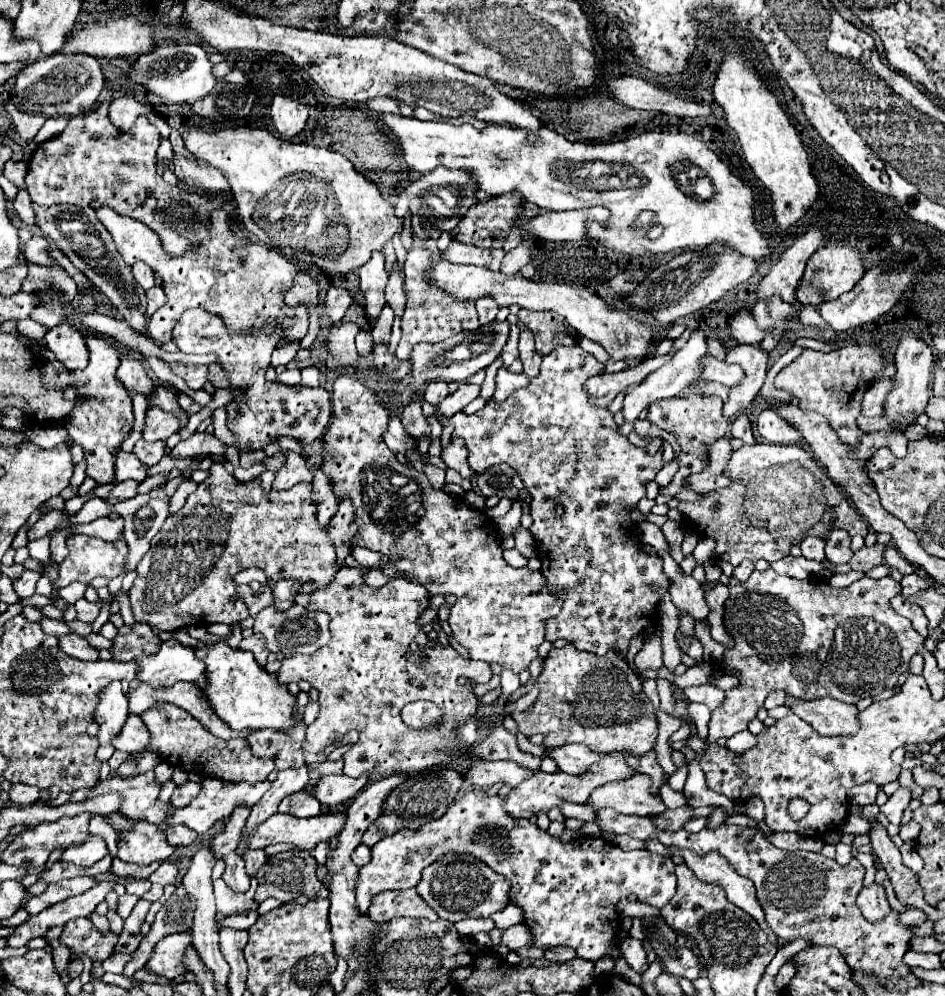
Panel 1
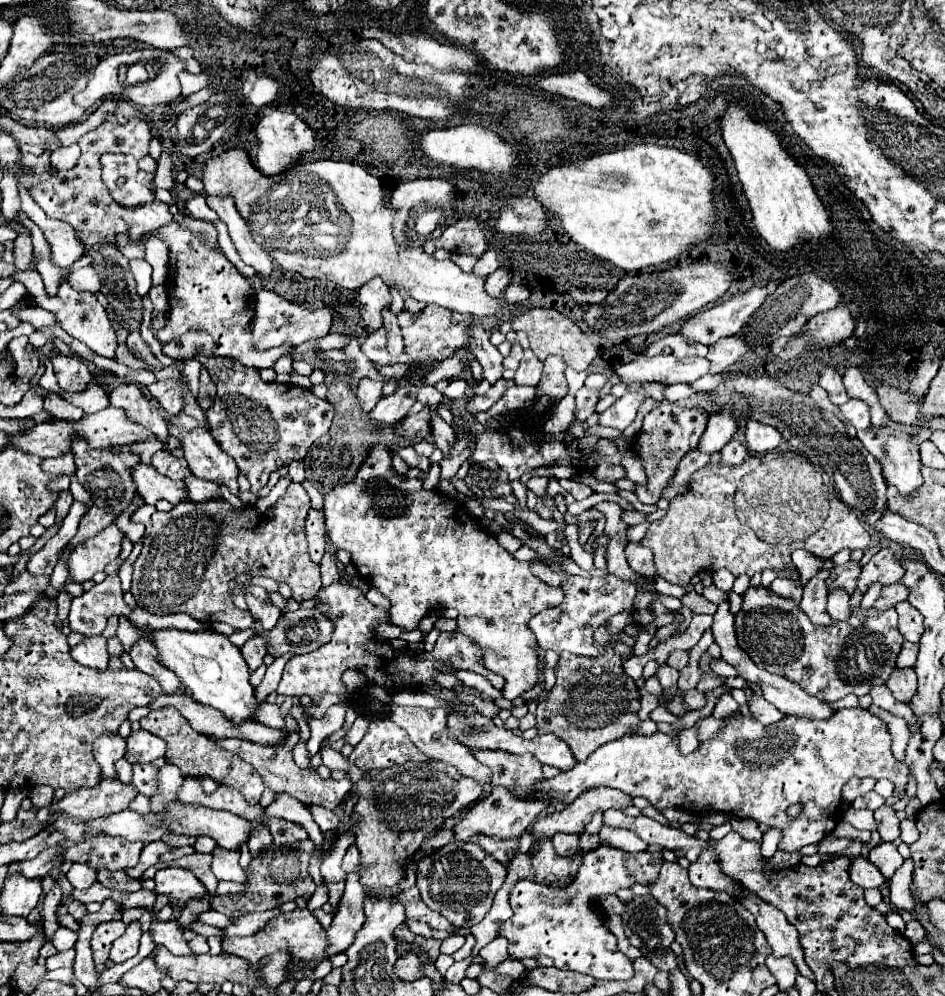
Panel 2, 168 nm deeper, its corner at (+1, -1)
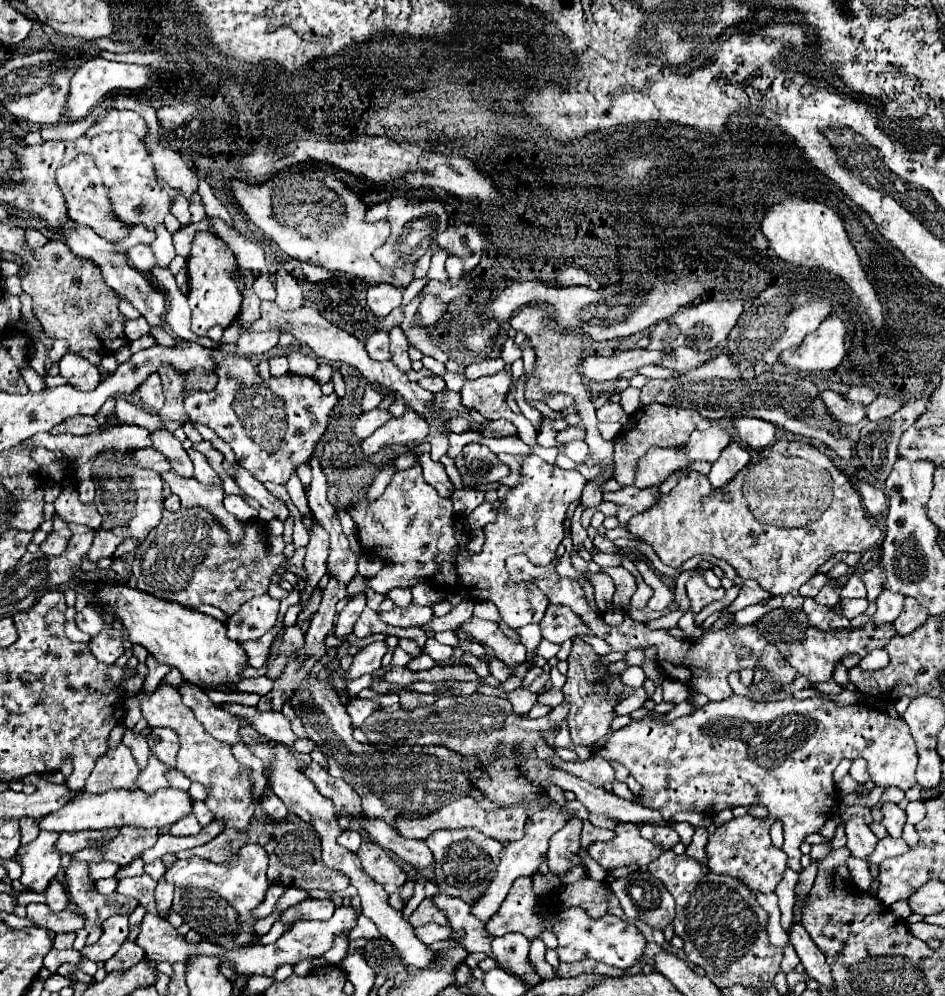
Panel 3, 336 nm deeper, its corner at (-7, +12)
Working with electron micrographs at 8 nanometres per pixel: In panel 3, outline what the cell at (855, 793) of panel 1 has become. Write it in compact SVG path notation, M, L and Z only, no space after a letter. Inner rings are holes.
M854 760L852 766L850 766L850 776L856 780L856 782L868 782L870 780L870 774L866 770L866 760Z

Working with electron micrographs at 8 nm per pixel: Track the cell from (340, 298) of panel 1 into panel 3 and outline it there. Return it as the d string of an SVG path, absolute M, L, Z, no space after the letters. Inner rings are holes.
M244 332L238 342L224 344L222 350L236 356L258 356L272 350L278 344L280 332Z

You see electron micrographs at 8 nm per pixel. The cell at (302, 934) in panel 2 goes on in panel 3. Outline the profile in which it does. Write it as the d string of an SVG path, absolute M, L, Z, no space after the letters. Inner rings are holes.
M304 900L304 902L300 902L300 904L296 904L296 906L290 906L288 910L284 910L284 914L282 914L282 922L288 922L288 924L292 924L292 922L296 922L296 920L300 920L300 918L320 918L320 920L328 920L332 914L334 914L334 910L336 910L336 906L334 906L334 902L332 900Z

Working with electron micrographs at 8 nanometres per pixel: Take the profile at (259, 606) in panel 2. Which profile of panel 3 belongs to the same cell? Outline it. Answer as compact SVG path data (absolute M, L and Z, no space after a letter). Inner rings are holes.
M268 594L248 600L238 608L236 614L232 614L226 622L228 638L236 642L246 640L258 640L264 636L278 620L278 600L272 600ZM242 622L242 624L240 624Z

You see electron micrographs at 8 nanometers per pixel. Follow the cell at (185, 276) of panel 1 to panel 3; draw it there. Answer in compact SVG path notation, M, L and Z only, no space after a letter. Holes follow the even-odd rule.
M198 232L192 242L192 254L190 254L190 268L188 268L188 282L190 282L190 296L188 304L192 308L192 332L204 336L208 328L222 326L228 328L240 312L242 294L236 288L236 282L230 276L230 268L234 266L234 254L232 250L218 240L212 232Z

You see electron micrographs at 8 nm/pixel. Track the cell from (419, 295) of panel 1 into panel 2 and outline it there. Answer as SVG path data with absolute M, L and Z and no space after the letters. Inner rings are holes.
M426 305L418 315L412 315L410 311L400 311L398 313L398 325L404 335L404 353L416 361L442 361L450 357L454 351L464 349L470 341L468 335L468 325L466 323L454 323L452 321L452 311L442 309L440 305Z

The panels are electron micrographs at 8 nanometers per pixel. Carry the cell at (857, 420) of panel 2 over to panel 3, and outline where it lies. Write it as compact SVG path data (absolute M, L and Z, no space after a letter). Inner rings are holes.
M822 392L820 398L822 402L826 402L826 410L830 412L832 420L836 420L842 426L858 424L866 416L862 404L852 404L846 398L838 396L836 392Z

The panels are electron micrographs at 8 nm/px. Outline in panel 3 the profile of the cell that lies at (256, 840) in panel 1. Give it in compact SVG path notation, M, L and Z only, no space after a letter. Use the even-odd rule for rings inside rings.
M162 788L158 792L142 792L142 790L110 790L104 794L88 794L78 792L78 796L66 804L66 808L60 808L58 812L52 812L50 816L40 818L42 830L54 830L54 832L76 832L76 830L100 830L100 828L112 828L112 826L136 826L136 828L166 828L180 820L182 816L190 814L190 796L184 790L176 788Z

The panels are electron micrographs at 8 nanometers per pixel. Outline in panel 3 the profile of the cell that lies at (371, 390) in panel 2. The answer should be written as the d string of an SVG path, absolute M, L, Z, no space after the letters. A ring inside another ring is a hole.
M368 384L368 386L366 386L366 394L364 394L364 398L362 398L362 404L360 404L362 412L368 412L368 410L376 408L376 406L382 402L382 396L380 396L376 390L372 390L370 386L374 386L374 384Z

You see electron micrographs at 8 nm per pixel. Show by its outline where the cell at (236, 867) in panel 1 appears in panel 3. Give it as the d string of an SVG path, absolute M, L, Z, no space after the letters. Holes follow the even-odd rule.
M160 682L150 696L146 696L144 690L140 690L138 704L140 704L142 716L148 722L148 726L152 726L152 728L166 726L180 734L180 752L176 758L176 768L180 772L184 772L192 782L200 782L202 786L210 788L208 796L204 800L204 804L210 808L210 812L216 818L226 820L226 828L244 830L250 824L250 818L254 812L254 802L252 802L252 794L250 794L252 784L248 778L250 770L234 760L230 746L220 740L214 740L202 728L202 724L196 720L194 712L190 712L190 708L186 708L182 704L180 692L176 688L172 688L168 682Z

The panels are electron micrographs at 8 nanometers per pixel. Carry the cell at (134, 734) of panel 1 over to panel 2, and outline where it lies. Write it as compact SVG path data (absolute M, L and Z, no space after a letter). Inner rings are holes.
M144 729L132 731L128 737L128 749L126 749L126 761L128 763L150 763L158 757L164 757L166 743L152 733L146 733Z

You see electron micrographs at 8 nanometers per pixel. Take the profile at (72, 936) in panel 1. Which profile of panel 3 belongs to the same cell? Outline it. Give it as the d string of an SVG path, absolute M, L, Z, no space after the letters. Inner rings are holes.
M110 916L102 924L102 928L104 928L104 932L102 932L100 940L86 948L88 960L106 962L122 946L122 940L126 940L126 936L129 934L129 917Z

